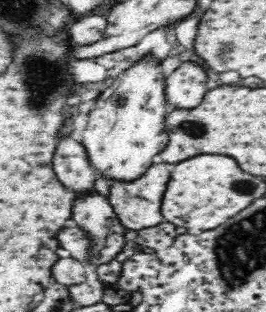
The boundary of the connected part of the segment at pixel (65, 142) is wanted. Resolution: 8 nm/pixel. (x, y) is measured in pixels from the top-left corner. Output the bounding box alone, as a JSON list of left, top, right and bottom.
[54,134,97,195]

